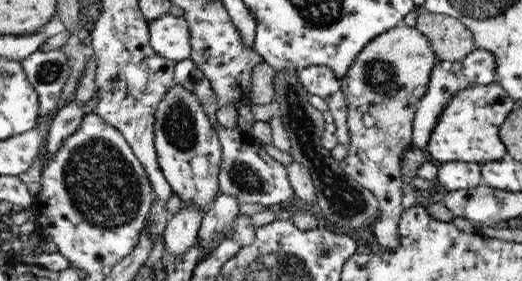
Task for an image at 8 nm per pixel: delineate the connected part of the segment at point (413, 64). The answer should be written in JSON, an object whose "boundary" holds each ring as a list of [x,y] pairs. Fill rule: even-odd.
{"boundary":[[[404,24],[391,28],[375,39],[371,40],[349,68],[347,75],[341,80],[342,91],[347,101],[347,122],[351,133],[347,156],[340,161],[340,167],[355,181],[370,190],[379,203],[380,217],[374,223],[374,232],[377,242],[386,250],[395,250],[400,243],[399,221],[403,206],[403,179],[401,179],[401,158],[412,146],[412,124],[418,104],[428,88],[431,70],[438,60],[428,37],[415,28]],[[365,116],[375,120],[373,126],[365,127]]]}

